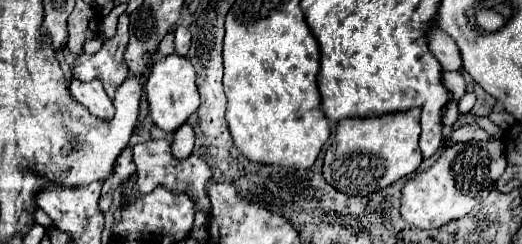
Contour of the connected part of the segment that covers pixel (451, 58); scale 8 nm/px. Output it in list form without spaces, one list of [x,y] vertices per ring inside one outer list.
[[[430,25],[428,31],[424,33],[430,51],[434,53],[434,57],[442,63],[444,71],[460,71],[462,67],[462,59],[460,59],[460,51],[456,47],[456,43],[452,41],[452,37],[448,37],[438,25]]]

